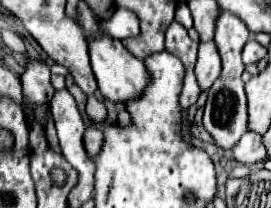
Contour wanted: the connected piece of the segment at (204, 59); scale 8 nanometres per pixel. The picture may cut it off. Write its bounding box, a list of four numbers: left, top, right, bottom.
[195,42,221,90]

